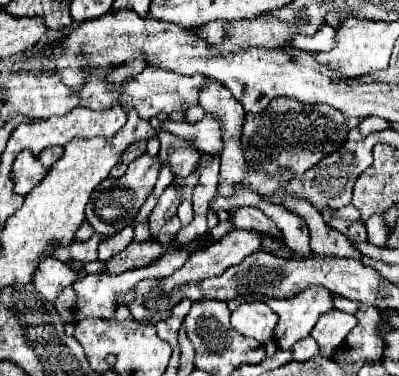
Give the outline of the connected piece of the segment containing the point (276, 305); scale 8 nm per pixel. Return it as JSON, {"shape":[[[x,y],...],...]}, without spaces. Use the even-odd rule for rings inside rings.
{"shape":[[[317,286],[303,290],[303,294],[297,294],[289,300],[269,300],[264,296],[263,301],[279,316],[275,326],[275,342],[281,350],[291,350],[295,342],[311,334],[315,322],[323,314],[335,310],[333,294]]]}

